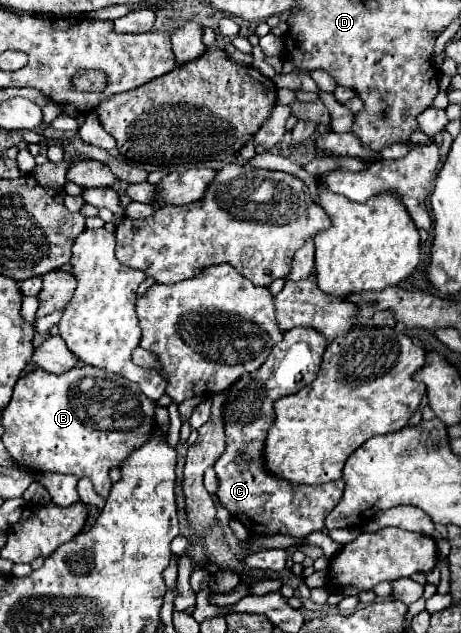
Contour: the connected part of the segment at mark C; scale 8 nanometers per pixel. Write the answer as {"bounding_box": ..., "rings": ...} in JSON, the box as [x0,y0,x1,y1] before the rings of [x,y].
{"bounding_box":[215,329,345,537],"rings":[[[291,329],[283,335],[283,341],[277,343],[267,357],[267,363],[263,363],[257,371],[243,375],[239,381],[235,381],[227,389],[227,401],[223,405],[223,417],[225,417],[225,433],[227,433],[227,449],[215,463],[215,471],[219,477],[219,491],[217,499],[219,503],[231,513],[231,517],[239,519],[253,535],[293,535],[293,537],[307,537],[313,531],[323,529],[325,517],[333,511],[333,507],[339,503],[343,497],[343,487],[345,483],[341,479],[325,483],[325,485],[303,485],[295,487],[293,483],[287,483],[285,479],[279,479],[275,475],[269,475],[263,465],[263,439],[273,425],[275,413],[273,413],[273,403],[281,399],[283,395],[297,393],[303,389],[307,383],[311,383],[317,377],[317,371],[321,367],[321,357],[327,347],[327,339],[319,335],[319,331],[311,329]]]}

